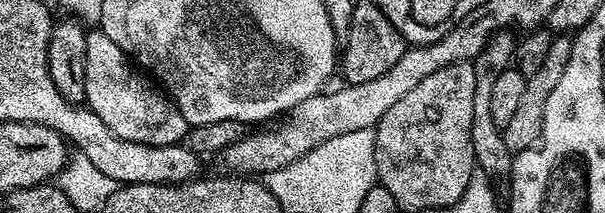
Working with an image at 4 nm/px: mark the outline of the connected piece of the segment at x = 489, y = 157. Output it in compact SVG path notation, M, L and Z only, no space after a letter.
M509 31L494 33L489 42L485 44L484 51L472 62L475 87L473 88L473 118L469 120L471 147L476 168L490 179L508 178L513 171L515 155L506 147L501 134L502 129L497 126L495 119L491 119L491 86L494 85L495 78L503 75L503 71L510 68L515 61L515 37L512 37L513 35Z

